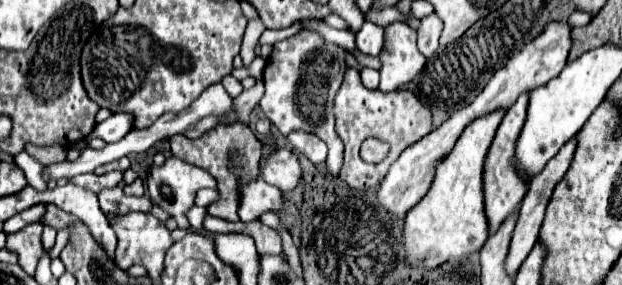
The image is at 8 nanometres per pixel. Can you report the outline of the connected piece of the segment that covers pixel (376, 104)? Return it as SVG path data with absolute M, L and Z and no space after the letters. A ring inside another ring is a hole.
M348 68L344 74L344 82L334 98L334 114L336 114L336 132L346 148L339 178L351 188L374 188L386 176L390 164L400 156L400 152L432 130L430 108L426 108L412 92L408 92L406 88L400 88L398 92L368 90L364 88L360 72L356 68ZM366 138L378 138L390 144L390 152L382 162L366 164L360 158L360 144Z

